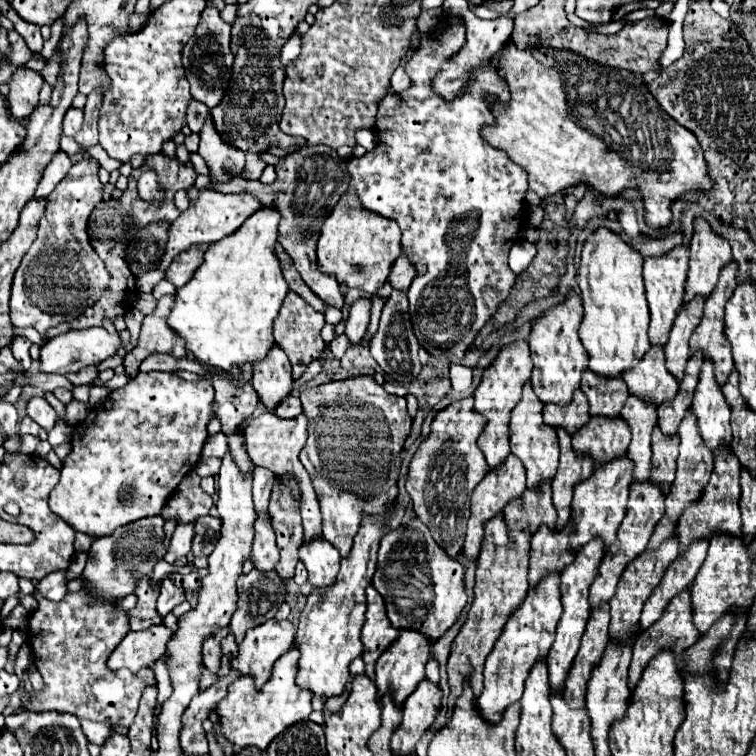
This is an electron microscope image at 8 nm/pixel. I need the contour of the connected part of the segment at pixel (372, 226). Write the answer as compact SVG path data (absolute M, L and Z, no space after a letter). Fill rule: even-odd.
M345 193L325 219L317 243L317 265L325 275L333 275L347 287L375 293L383 287L389 267L401 255L401 231L391 219L381 219L381 215L365 215L365 211L349 207L349 203L357 203L357 199Z

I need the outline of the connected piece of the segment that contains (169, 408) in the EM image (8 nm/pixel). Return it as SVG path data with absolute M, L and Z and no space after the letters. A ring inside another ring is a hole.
M141 373L125 387L111 391L103 407L93 409L89 417L75 427L73 451L63 461L61 479L51 491L49 509L75 531L93 539L111 535L117 527L143 517L159 515L169 495L181 479L195 469L201 447L207 439L207 423L215 417L215 389L209 379L185 381L173 373Z

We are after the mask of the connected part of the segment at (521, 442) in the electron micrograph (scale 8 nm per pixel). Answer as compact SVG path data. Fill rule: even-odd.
M531 383L523 387L523 399L521 403L513 409L511 421L509 421L509 443L511 443L511 453L521 459L525 473L527 473L527 487L529 489L539 489L541 483L551 481L557 463L559 463L559 443L557 443L557 433L553 427L543 423L543 405L537 399L537 395L531 389Z

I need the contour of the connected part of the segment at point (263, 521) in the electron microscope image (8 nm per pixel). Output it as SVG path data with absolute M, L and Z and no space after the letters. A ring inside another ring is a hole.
M259 515L255 523L255 539L251 547L251 561L257 571L273 571L279 559L279 551L275 545L273 527L267 515Z

